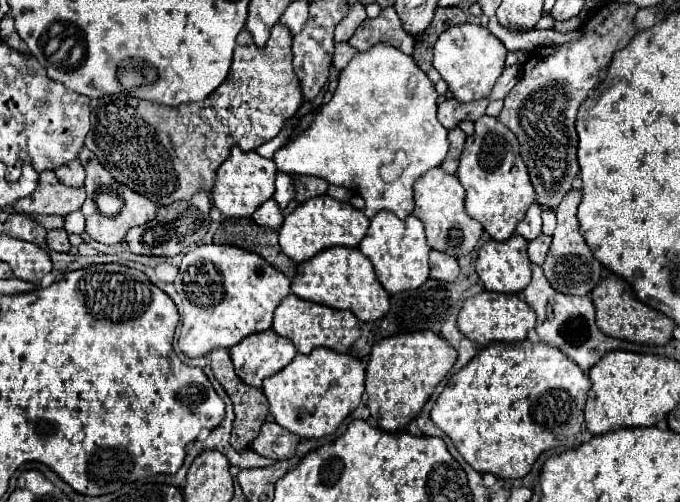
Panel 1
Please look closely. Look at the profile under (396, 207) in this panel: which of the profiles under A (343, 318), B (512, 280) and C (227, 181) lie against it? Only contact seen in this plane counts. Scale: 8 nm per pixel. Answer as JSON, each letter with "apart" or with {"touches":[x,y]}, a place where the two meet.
{"A":"apart","B":"apart","C":{"touches":[275,164]}}

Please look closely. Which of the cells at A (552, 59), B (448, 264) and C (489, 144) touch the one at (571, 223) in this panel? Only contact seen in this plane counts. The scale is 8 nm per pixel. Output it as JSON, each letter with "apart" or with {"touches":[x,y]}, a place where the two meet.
{"A":{"touches":[562,199]},"B":"apart","C":"apart"}

